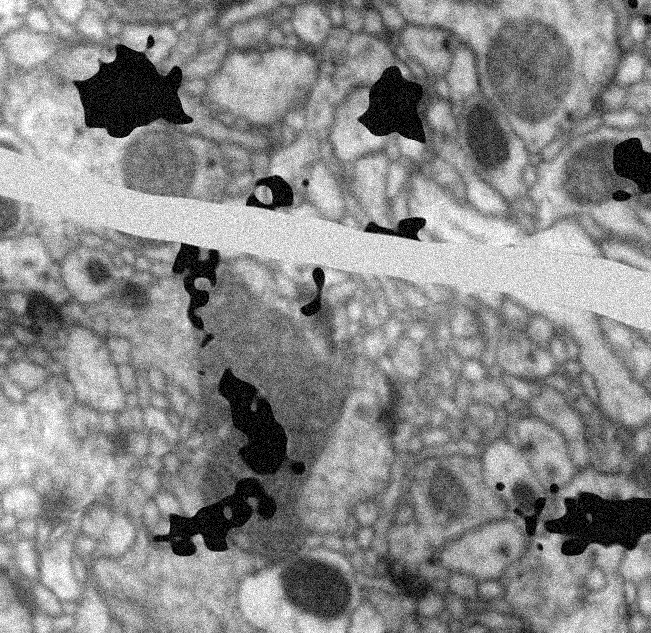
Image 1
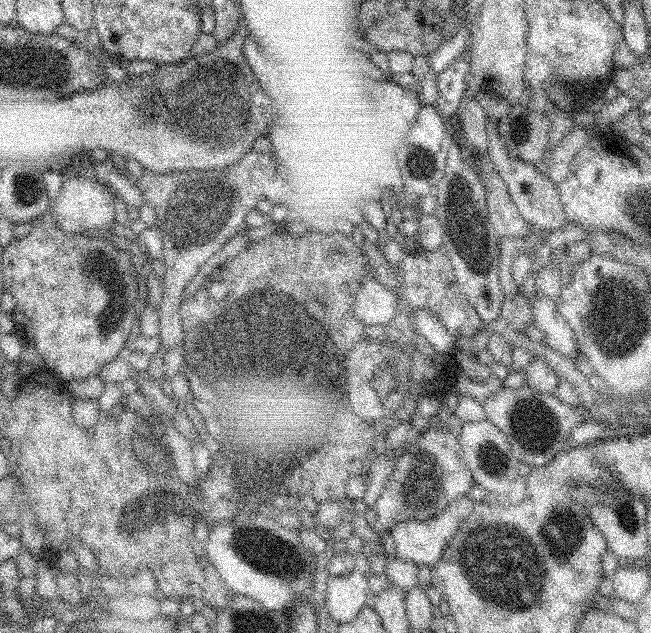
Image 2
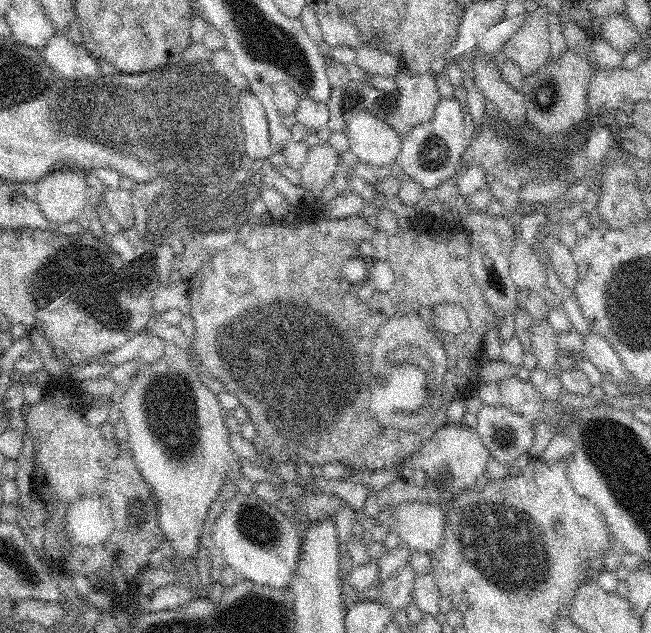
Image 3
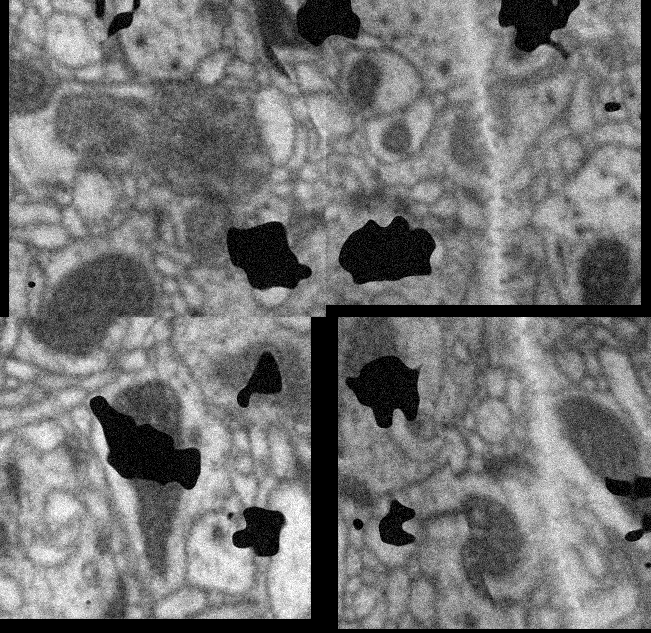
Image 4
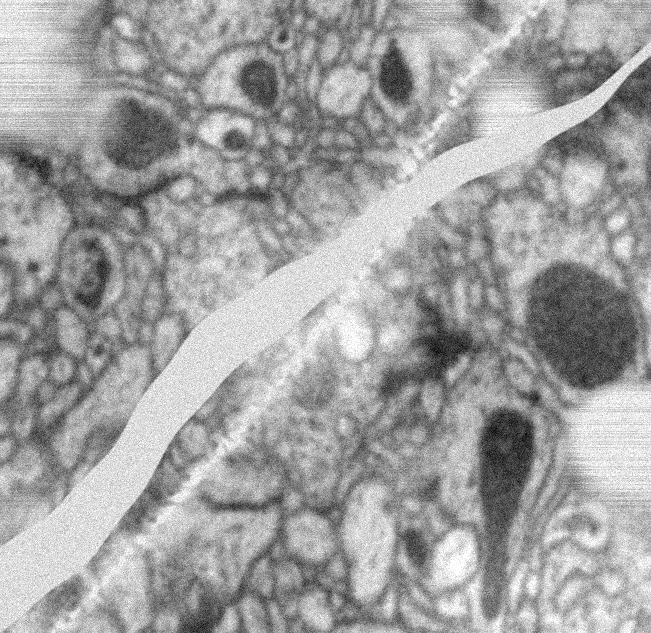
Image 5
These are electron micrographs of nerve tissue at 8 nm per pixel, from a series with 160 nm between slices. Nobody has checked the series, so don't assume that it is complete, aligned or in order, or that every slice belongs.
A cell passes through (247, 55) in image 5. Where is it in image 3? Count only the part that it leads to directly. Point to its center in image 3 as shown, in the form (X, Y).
(403, 99)

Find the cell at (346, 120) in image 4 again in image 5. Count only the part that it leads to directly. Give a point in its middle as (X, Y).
(343, 90)

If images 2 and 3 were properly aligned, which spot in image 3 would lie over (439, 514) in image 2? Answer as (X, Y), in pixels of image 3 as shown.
(456, 505)

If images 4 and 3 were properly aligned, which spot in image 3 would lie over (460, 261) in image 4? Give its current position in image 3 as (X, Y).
(493, 272)

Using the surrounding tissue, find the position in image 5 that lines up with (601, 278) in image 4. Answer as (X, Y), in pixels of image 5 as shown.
(14, 279)

